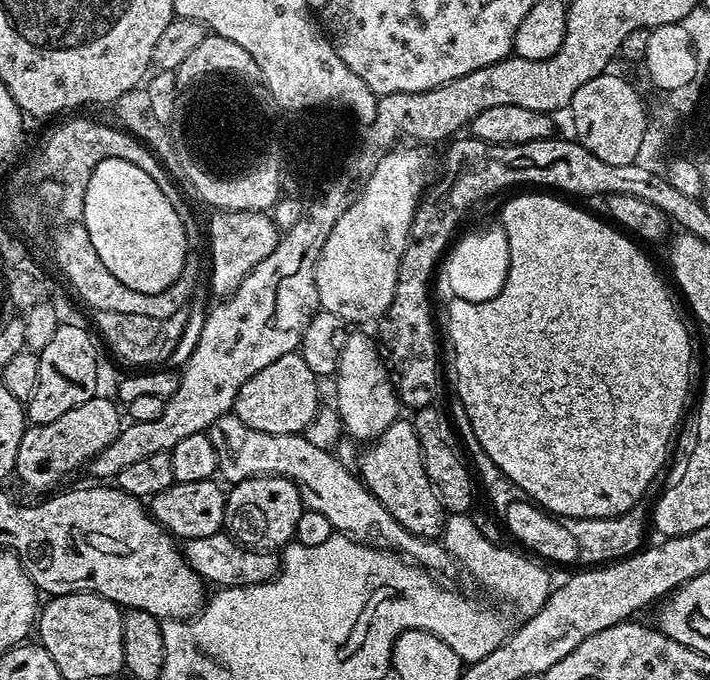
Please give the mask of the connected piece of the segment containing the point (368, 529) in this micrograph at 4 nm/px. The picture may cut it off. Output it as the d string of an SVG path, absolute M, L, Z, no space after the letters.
M234 414L215 420L209 426L207 434L210 442L214 442L214 450L218 450L219 475L224 475L229 485L255 476L284 476L294 482L294 486L298 486L298 494L305 509L324 515L337 533L367 542L374 548L391 550L423 568L425 572L441 574L451 566L452 560L448 557L447 550L439 544L439 539L410 534L410 530L399 524L390 510L386 510L386 506L374 498L363 480L354 475L353 469L351 472L335 456L335 451L314 446L314 442L298 432L266 434L262 430L254 430Z

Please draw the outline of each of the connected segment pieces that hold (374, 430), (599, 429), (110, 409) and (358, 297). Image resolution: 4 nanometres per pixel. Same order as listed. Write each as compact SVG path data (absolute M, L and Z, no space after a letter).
M351 331L343 346L339 370L334 377L336 383L334 406L349 437L352 435L364 440L363 442L371 442L382 435L386 427L399 419L400 403L377 341L362 332L365 331Z
M536 190L529 192L532 192L529 196L516 196L506 201L498 218L505 228L510 250L509 276L501 293L486 302L449 299L448 340L456 355L452 360L452 368L456 371L456 396L464 407L463 419L474 428L478 442L482 442L482 450L486 450L501 477L509 476L529 501L557 518L602 522L611 516L626 514L626 510L641 503L668 460L672 431L679 426L684 403L688 400L688 383L692 380L692 340L663 278L631 235L567 204L572 202L559 195L541 194Z
M97 394L90 398L90 402L74 406L74 410L62 414L62 418L54 422L25 427L22 442L18 442L15 475L20 476L26 487L47 493L60 486L55 484L62 483L71 472L78 471L80 467L81 471L91 464L99 452L106 450L106 446L110 446L118 438L122 427L121 405L115 399L112 400L107 400L103 394Z
M397 146L391 152L387 152L382 158L382 162L378 162L378 166L374 170L374 174L370 174L370 178L364 183L364 189L360 191L360 197L354 202L354 206L350 206L350 210L346 210L346 214L342 214L342 218L338 218L338 222L334 222L334 230L330 230L330 238L326 238L326 246L322 246L322 250L318 254L318 262L316 263L316 285L318 286L318 298L320 299L320 308L330 314L338 314L338 318L342 318L344 323L349 326L366 326L371 320L379 321L387 316L388 307L394 302L394 286L398 286L398 266L402 262L402 254L406 250L409 240L412 238L412 223L416 214L416 206L420 203L421 196L424 195L430 184L430 176L428 180L428 152L429 149L424 146L408 146L412 148L403 148Z

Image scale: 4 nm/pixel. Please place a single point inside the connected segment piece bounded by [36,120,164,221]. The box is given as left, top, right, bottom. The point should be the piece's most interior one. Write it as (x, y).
(70, 153)

